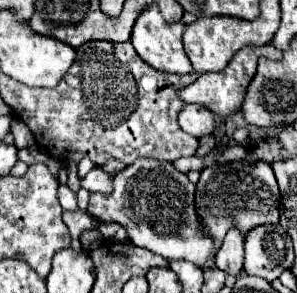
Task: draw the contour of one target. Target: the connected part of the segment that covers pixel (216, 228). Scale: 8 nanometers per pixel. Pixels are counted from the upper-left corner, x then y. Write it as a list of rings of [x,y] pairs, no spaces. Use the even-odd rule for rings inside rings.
[[[244,160],[212,164],[202,170],[200,182],[196,184],[196,210],[204,226],[210,230],[216,250],[224,240],[230,226],[238,226],[248,232],[260,224],[278,224],[278,184],[270,164],[254,162],[248,164]]]

